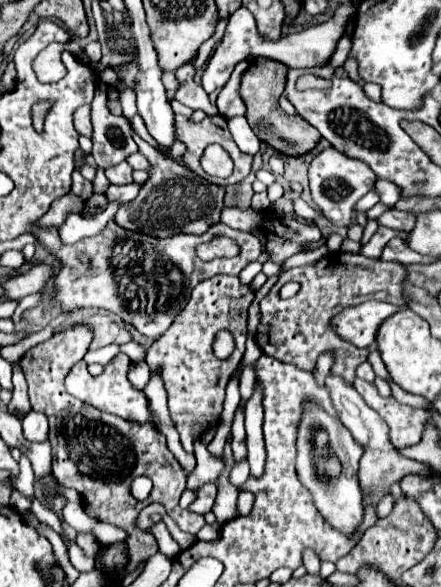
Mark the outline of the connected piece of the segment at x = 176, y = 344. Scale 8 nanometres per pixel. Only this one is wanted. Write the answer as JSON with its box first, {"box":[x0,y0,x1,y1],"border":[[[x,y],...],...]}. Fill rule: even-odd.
{"box":[147,275,255,453],"border":[[[215,275],[201,281],[183,311],[175,317],[171,327],[153,341],[147,349],[147,365],[157,371],[169,395],[169,411],[181,433],[181,443],[187,453],[193,453],[191,439],[201,433],[201,427],[213,427],[219,421],[221,403],[225,397],[225,383],[239,367],[245,353],[245,319],[247,309],[255,299],[255,289],[245,285],[235,275]],[[219,329],[229,329],[235,337],[235,353],[227,361],[219,361],[213,355],[213,339]]]}

